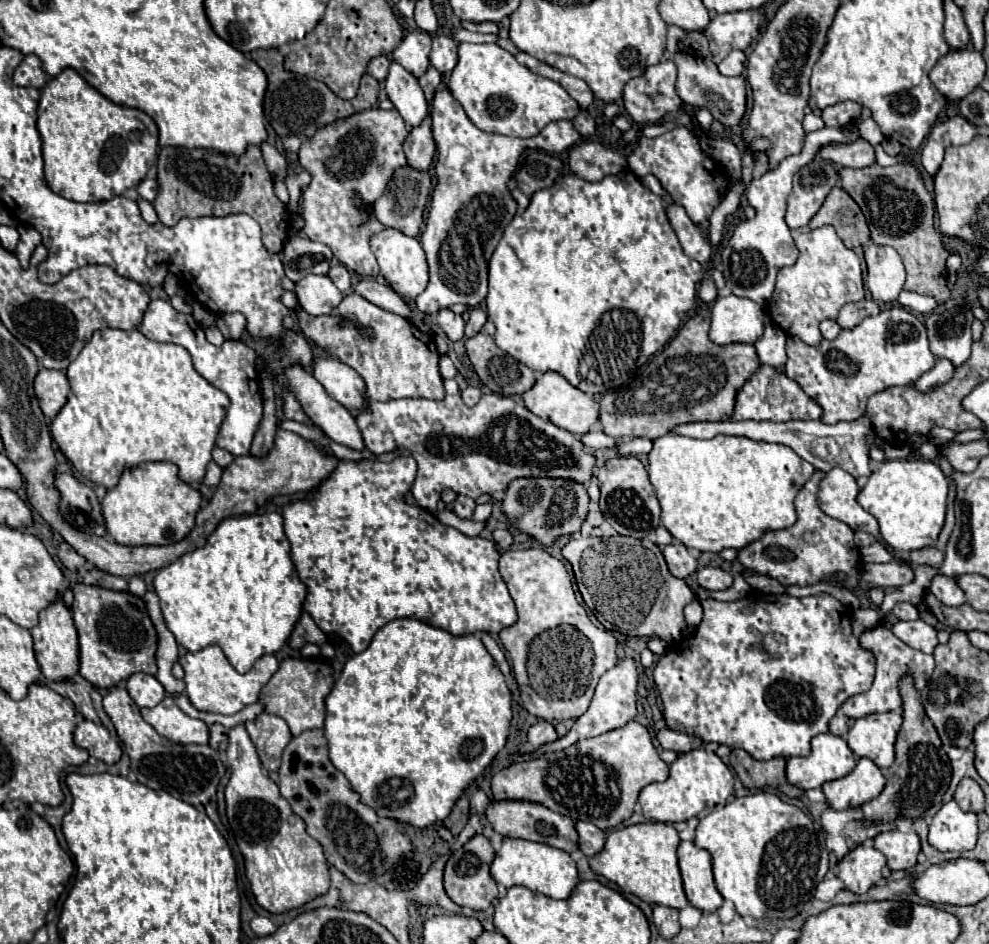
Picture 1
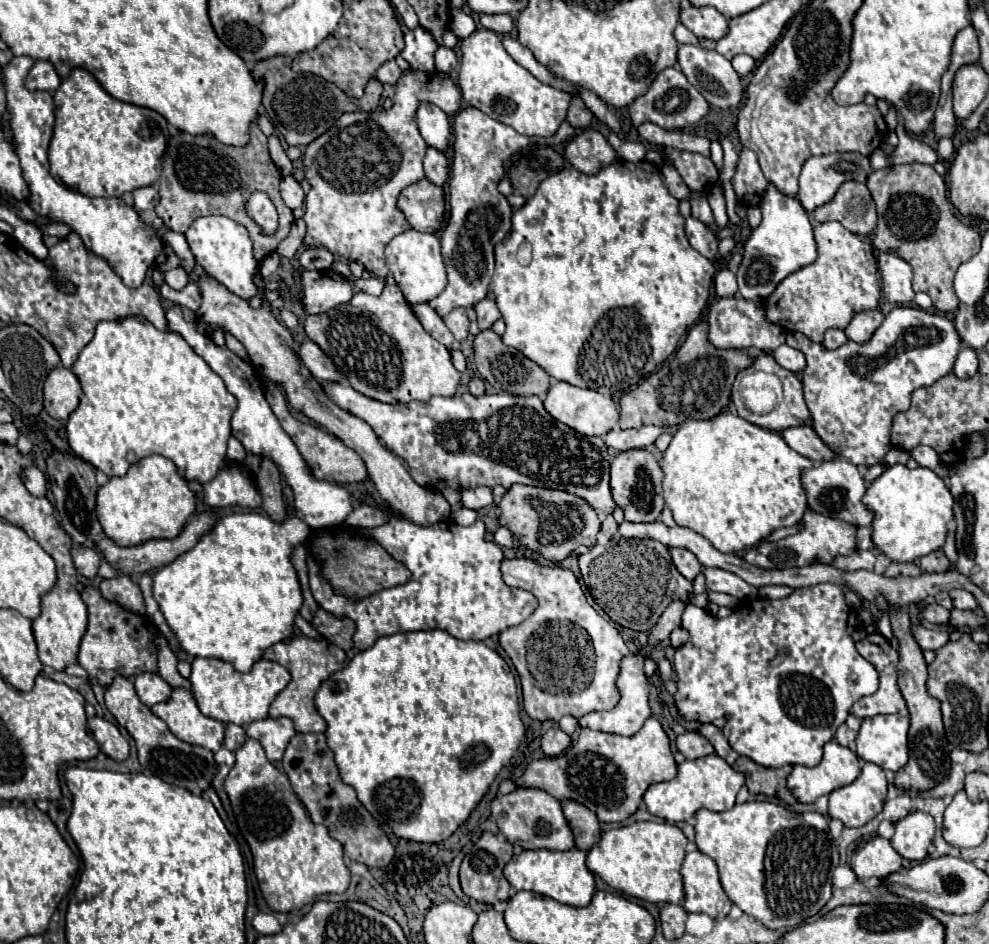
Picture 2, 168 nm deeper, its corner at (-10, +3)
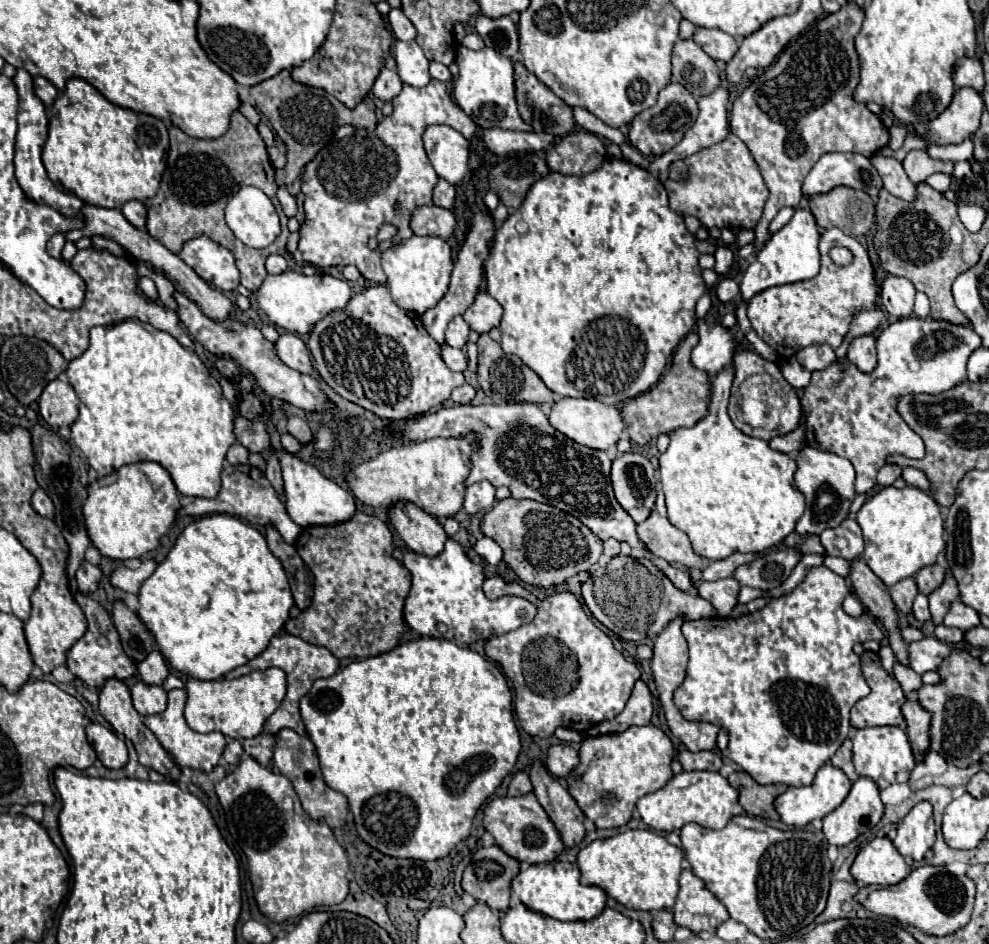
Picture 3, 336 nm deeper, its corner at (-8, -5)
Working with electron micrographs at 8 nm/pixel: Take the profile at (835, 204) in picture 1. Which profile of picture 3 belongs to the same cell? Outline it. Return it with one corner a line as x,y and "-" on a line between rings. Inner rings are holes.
838,186
822,196
812,196
810,212
820,228
836,226
854,238
866,236
874,224
872,198
862,190
846,186

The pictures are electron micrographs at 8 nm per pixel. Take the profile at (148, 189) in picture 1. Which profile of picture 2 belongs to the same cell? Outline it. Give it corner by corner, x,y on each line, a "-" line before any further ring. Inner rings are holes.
146,186
146,188
138,188
134,192
134,208
138,212
142,210
152,210
156,204
158,204
160,196
158,196
158,190
154,186

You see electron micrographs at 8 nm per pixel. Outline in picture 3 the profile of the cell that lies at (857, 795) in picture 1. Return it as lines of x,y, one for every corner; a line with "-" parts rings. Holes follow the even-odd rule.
858,778
846,800
824,816
824,836
834,846
850,844
864,828
876,826
884,816
884,804
874,780

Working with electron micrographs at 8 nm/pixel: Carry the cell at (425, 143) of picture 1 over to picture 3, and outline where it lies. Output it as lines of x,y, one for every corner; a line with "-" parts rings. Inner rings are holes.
438,178
436,186
434,186
434,194
432,194
432,202
436,206
442,206
442,208
450,208
452,202
454,202
454,186
444,180
444,178

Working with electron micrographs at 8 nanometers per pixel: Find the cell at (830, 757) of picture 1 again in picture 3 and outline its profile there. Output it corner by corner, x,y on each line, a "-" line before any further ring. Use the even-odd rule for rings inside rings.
826,762
818,772
816,778
810,786
790,786
784,794
780,794
774,802
774,808
778,810
782,822
786,822
788,826
806,826
808,822
812,822
814,818
824,818
828,812
832,812
834,808
838,808
842,804
842,800
848,796
852,782
848,780
848,776
842,772
842,768
832,766
830,762

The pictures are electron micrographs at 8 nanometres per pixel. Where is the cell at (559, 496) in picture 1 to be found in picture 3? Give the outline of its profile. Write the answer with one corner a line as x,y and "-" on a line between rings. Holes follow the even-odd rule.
500,500
484,516
480,530
502,546
504,562
518,574
520,580
540,588
558,586
572,574
588,570
602,554
602,540
578,518
536,500

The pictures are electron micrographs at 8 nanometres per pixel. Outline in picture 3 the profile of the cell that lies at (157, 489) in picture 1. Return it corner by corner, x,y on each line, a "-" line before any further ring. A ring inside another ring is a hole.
138,462
122,466
116,472
98,478
94,484
90,484
88,500
84,504
84,520
88,536
102,556
112,560
128,560
128,558
142,558
144,554
156,550
160,546
160,538
170,532
178,510
180,510
180,494
168,470
162,468
158,462

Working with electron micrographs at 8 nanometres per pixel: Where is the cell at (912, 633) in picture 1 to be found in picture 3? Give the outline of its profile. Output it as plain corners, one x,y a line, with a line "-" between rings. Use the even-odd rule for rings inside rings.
922,638
910,644
910,668
918,674
936,670
938,664
952,652
952,646
938,638

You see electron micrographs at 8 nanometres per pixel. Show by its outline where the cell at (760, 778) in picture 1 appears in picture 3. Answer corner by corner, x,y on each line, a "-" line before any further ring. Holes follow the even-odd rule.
732,772
728,776
728,782
740,792
740,804
748,814
768,820
780,820
778,812
774,810
774,798
788,788
786,784
762,786
746,772

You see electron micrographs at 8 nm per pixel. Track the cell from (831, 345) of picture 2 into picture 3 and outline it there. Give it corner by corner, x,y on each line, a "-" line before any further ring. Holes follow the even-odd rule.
816,344
816,346
808,346
808,348
802,348
798,354
796,354
798,362
814,372
814,370
822,370
826,368
828,364
832,364
836,360
836,352
830,344

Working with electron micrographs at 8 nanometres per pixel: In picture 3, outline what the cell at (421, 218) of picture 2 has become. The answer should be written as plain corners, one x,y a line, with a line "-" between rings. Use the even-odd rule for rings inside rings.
418,206
412,214
410,228
416,236
438,236
448,240
454,232
454,214
442,206

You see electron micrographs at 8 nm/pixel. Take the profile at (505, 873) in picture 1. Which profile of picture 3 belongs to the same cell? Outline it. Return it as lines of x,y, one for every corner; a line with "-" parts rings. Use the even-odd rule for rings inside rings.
552,860
546,864
532,864
518,872
512,880
512,892
534,912
552,916
556,920
590,920
606,906
606,894
598,886
584,886
576,864

